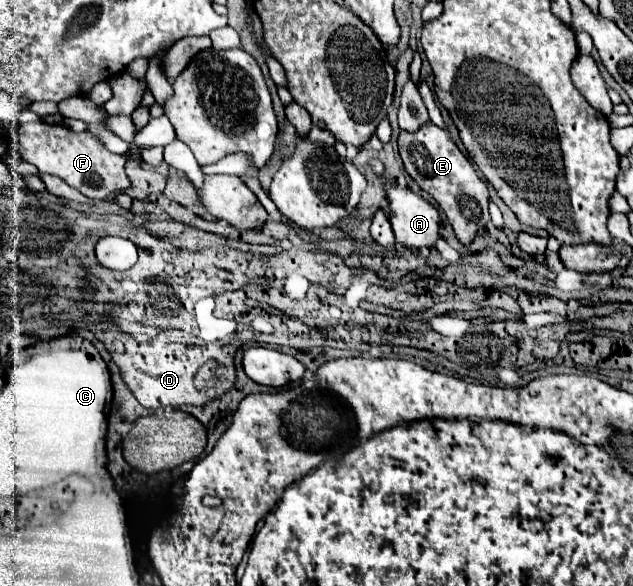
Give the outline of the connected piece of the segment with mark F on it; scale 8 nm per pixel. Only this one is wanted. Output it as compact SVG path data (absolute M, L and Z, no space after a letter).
M42 121L24 123L16 131L18 135L18 155L36 165L40 173L56 175L66 181L70 187L78 189L82 195L90 199L106 199L114 193L122 193L130 189L130 179L124 173L126 155L110 153L100 141L96 141L88 131L72 133L62 125L48 125Z

